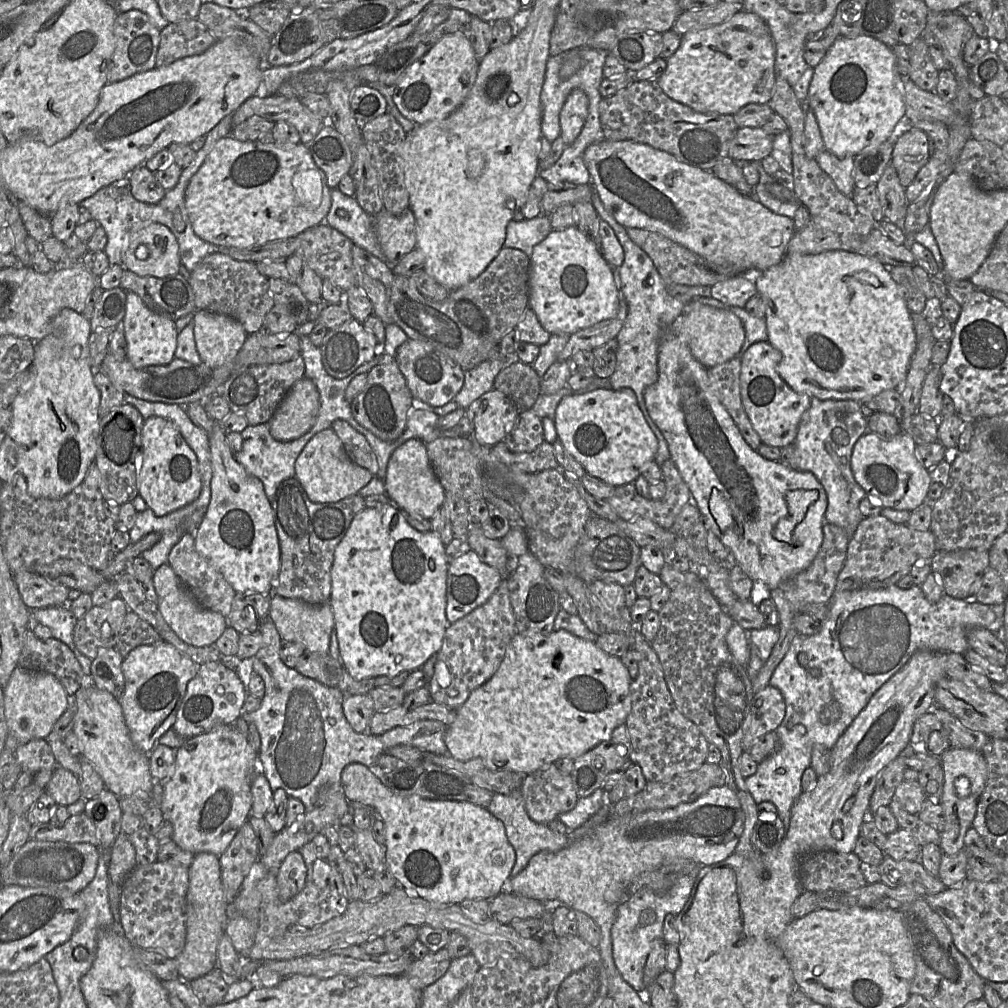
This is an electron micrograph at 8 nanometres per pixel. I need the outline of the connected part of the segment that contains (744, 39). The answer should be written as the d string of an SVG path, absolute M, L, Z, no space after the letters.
M740 11L724 23L684 34L657 81L669 98L697 112L733 116L748 104L770 102L776 82L775 59L775 43L764 20L754 13Z

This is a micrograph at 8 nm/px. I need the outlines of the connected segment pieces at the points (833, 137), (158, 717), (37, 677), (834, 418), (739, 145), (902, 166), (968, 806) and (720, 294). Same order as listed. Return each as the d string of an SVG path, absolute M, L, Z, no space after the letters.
M869 36L838 38L823 60L814 67L807 104L816 116L825 149L838 157L854 157L868 146L886 142L906 117L904 78L897 71L892 49Z
M164 640L151 645L138 646L123 659L125 688L118 701L131 740L137 749L150 755L159 744L159 738L172 728L188 682L198 674L200 666Z
M17 666L3 688L4 708L8 733L19 744L32 739L46 739L53 730L55 722L68 706L69 695L63 685L52 674L27 671Z
M811 397L810 408L802 416L794 442L797 470L815 475L827 493L825 524L839 526L850 538L864 518L859 504L867 496L853 475L851 457L858 439L869 431L867 418L870 413L870 409L854 400L821 400Z
M739 128L729 145L728 157L734 161L758 161L771 155L773 137L762 128Z
M911 128L902 134L894 145L891 164L903 187L907 188L913 182L930 156L929 136L924 131Z
M950 747L940 756L944 771L941 804L945 813L945 827L939 847L946 855L955 855L965 847L965 837L977 812L979 798L987 781L987 762L980 751Z
M754 272L738 274L711 287L711 298L728 306L744 308L758 294L754 283Z

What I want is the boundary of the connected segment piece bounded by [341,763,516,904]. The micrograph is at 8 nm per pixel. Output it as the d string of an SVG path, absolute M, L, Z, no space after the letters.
M359 763L347 765L341 773L344 794L350 802L369 806L378 814L385 831L385 863L410 897L436 903L460 903L463 900L491 900L502 889L515 864L515 850L507 839L503 823L486 808L461 801L432 801L417 795L397 795Z

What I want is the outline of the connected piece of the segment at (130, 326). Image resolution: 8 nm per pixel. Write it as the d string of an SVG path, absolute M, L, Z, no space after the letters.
M126 292L126 313L121 325L127 341L127 359L135 368L166 365L175 358L179 334L175 319L149 309L135 292Z

